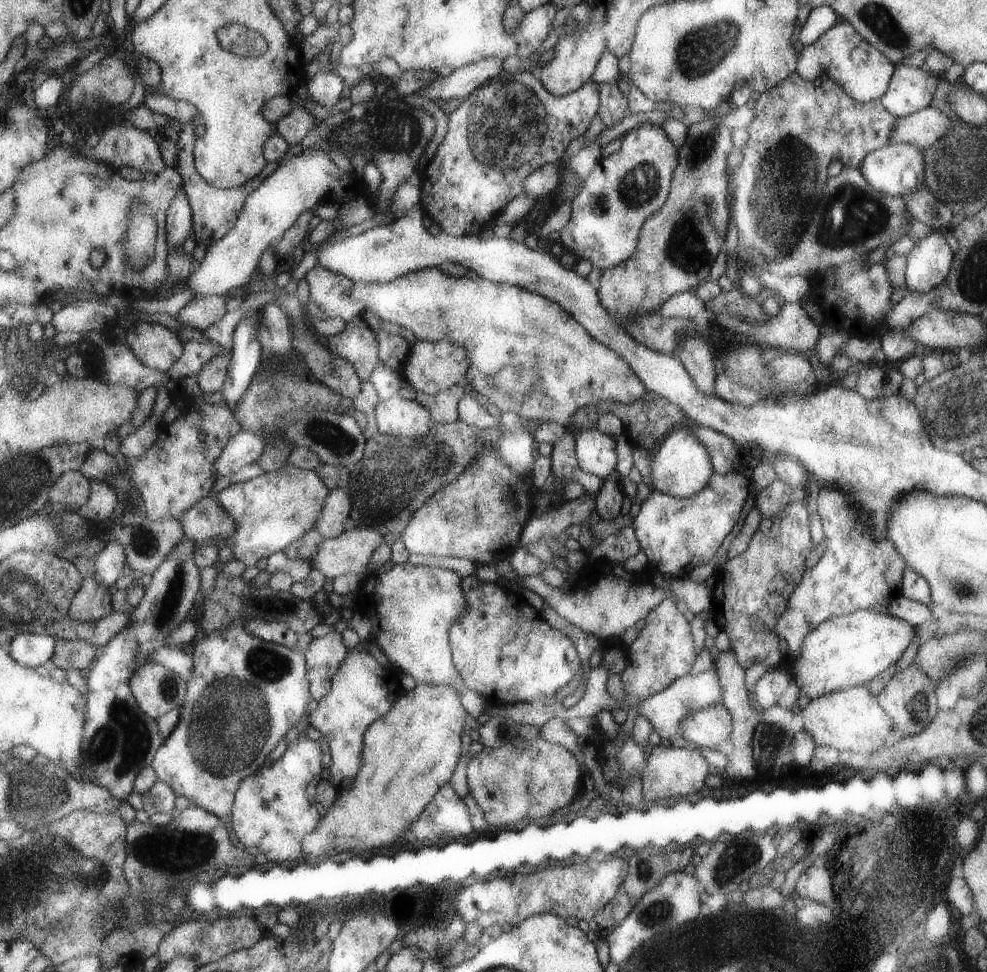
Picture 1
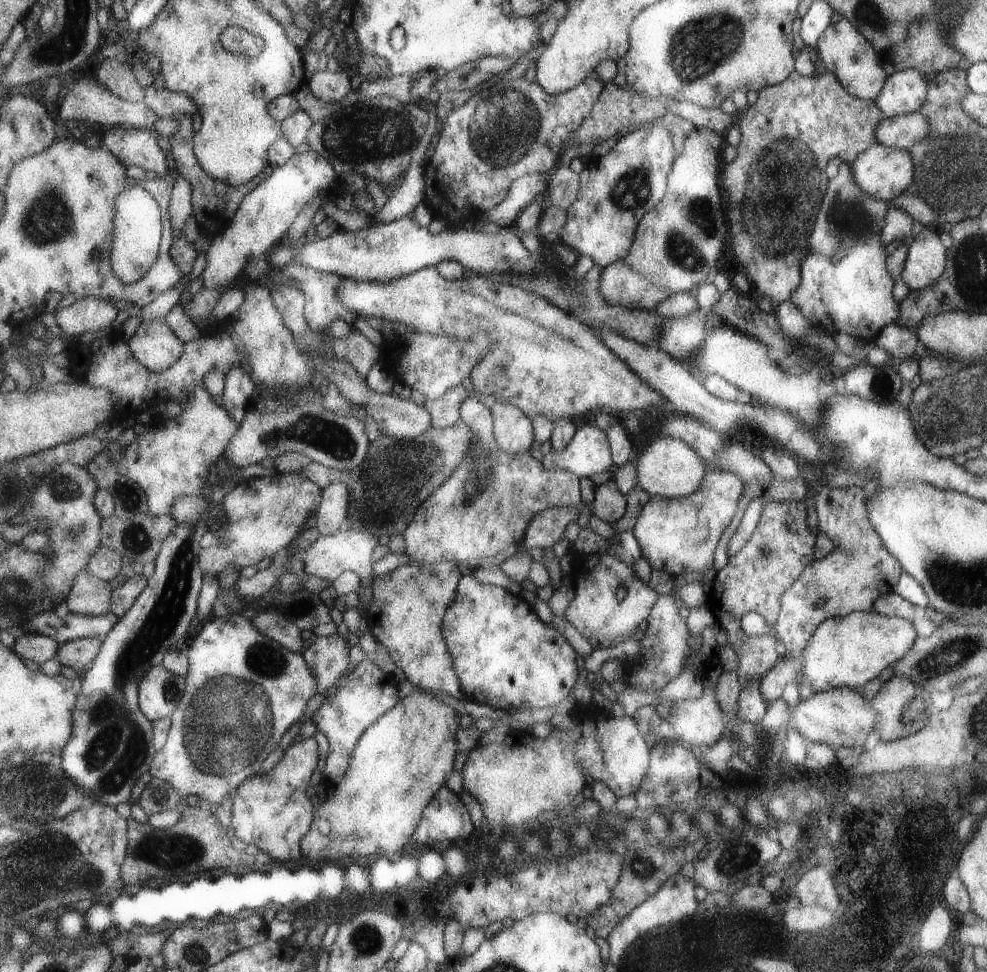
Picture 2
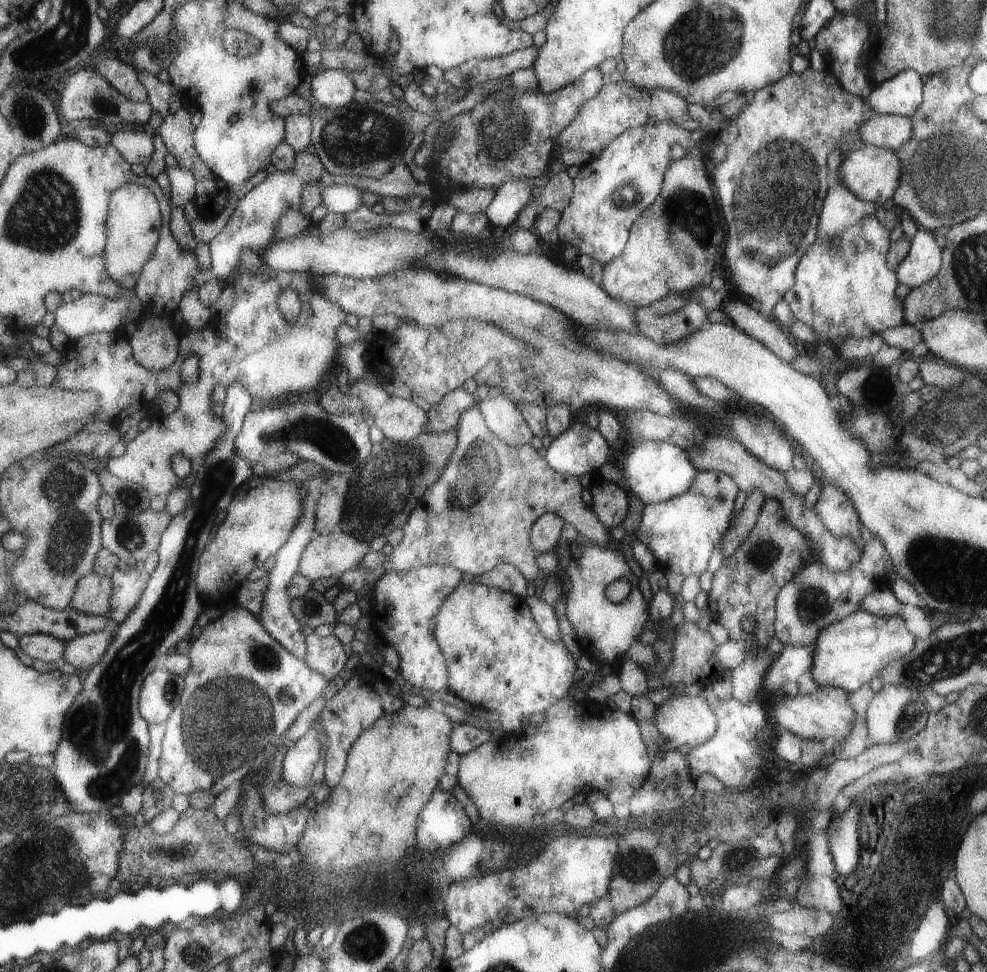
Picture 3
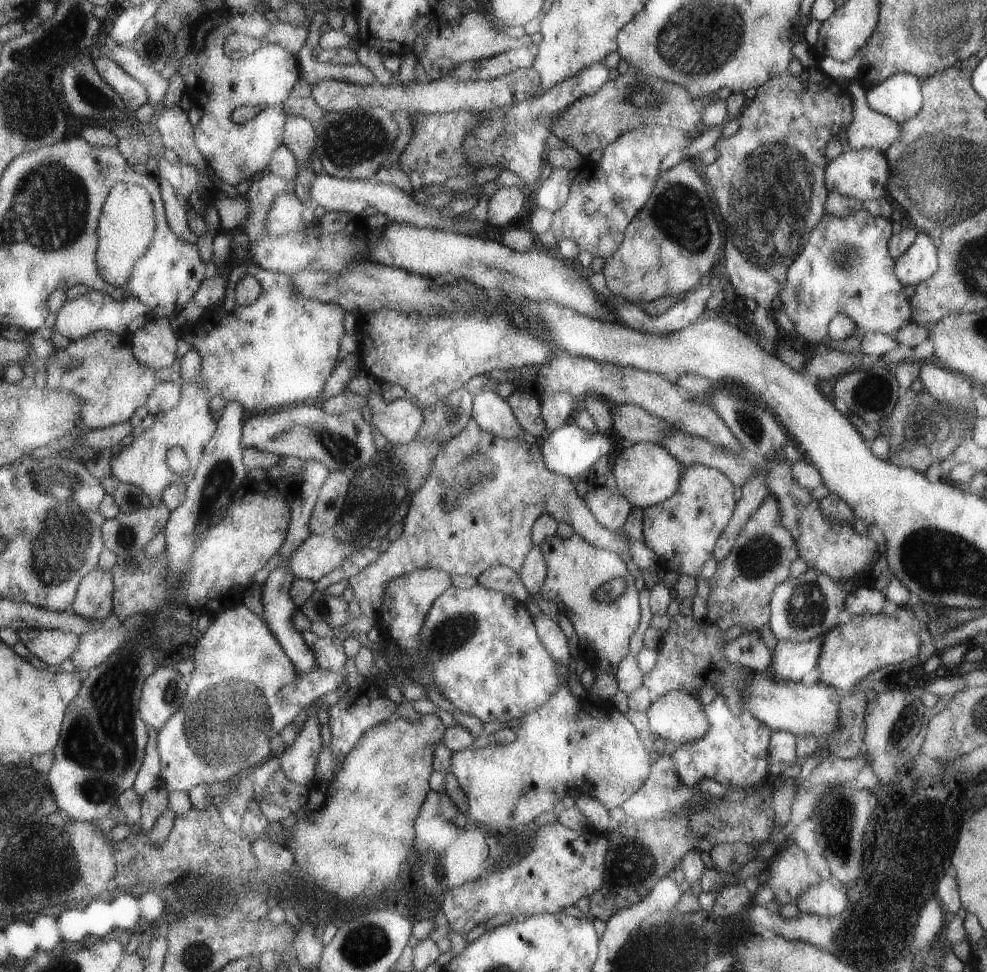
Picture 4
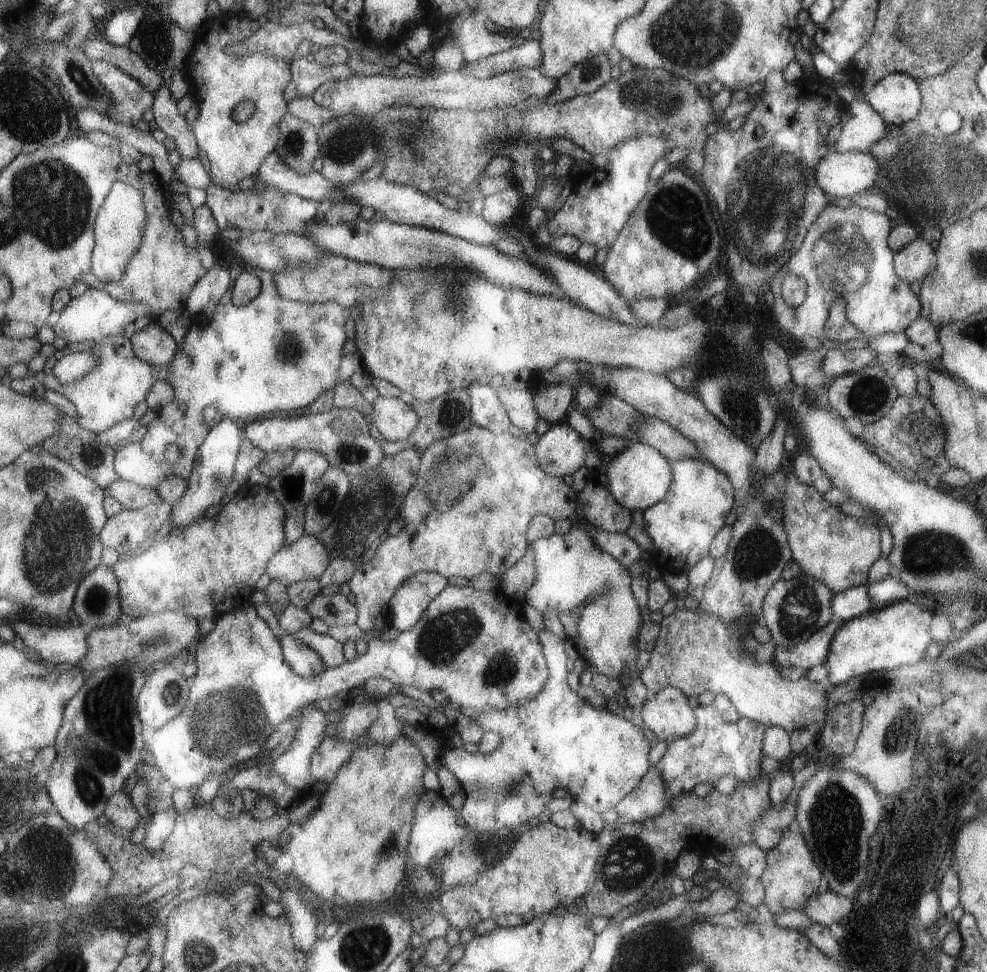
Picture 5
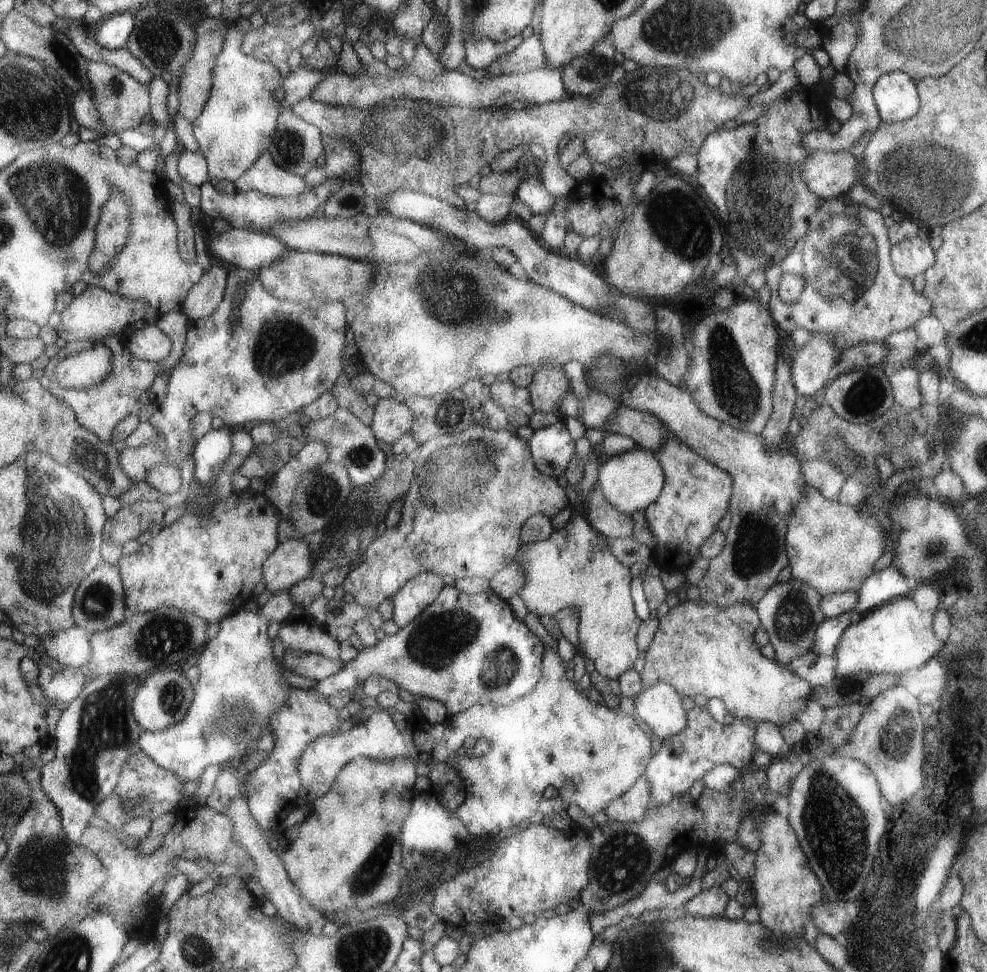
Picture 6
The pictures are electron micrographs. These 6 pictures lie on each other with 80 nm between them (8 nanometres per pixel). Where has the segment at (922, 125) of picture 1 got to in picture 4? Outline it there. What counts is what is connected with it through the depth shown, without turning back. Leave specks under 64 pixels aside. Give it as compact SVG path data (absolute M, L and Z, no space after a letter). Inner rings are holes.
M857 81L846 82L852 102L852 119L841 136L843 148L884 151L899 136L900 124L875 112L866 103L866 90Z

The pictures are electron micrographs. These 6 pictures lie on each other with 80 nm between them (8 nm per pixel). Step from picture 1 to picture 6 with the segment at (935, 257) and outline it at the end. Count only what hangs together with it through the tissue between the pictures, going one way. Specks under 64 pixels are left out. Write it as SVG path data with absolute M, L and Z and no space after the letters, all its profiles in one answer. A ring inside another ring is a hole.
M915 235L890 247L889 258L893 272L899 278L911 281L934 263L934 251L927 241Z

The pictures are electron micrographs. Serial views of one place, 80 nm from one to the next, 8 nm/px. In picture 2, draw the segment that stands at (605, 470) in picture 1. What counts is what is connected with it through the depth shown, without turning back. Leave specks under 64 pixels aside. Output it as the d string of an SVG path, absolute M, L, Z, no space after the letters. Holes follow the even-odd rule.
M593 423L583 426L579 426L573 440L561 448L561 450L550 451L542 460L543 466L549 468L549 470L565 470L571 472L579 478L583 478L583 462L587 466L595 466L597 470L589 472L589 474L595 474L595 472L601 472L601 470L607 470L611 466L612 452L609 452L610 444L607 444L607 437L605 433L597 428Z

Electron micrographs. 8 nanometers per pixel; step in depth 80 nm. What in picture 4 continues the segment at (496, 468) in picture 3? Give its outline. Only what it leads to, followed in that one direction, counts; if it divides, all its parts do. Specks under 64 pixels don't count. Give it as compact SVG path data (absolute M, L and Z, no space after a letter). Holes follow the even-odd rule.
M473 418L457 436L443 444L442 452L434 461L431 480L427 479L414 494L409 514L403 522L403 533L392 543L383 545L378 561L349 580L361 613L371 617L377 608L381 608L388 584L399 575L414 570L436 568L476 580L497 565L521 570L534 547L532 528L545 514L571 525L589 544L629 559L625 539L595 520L579 498L571 477L547 468L541 447L528 444L521 438L495 436L481 428ZM461 472L483 476L459 478L457 474Z

